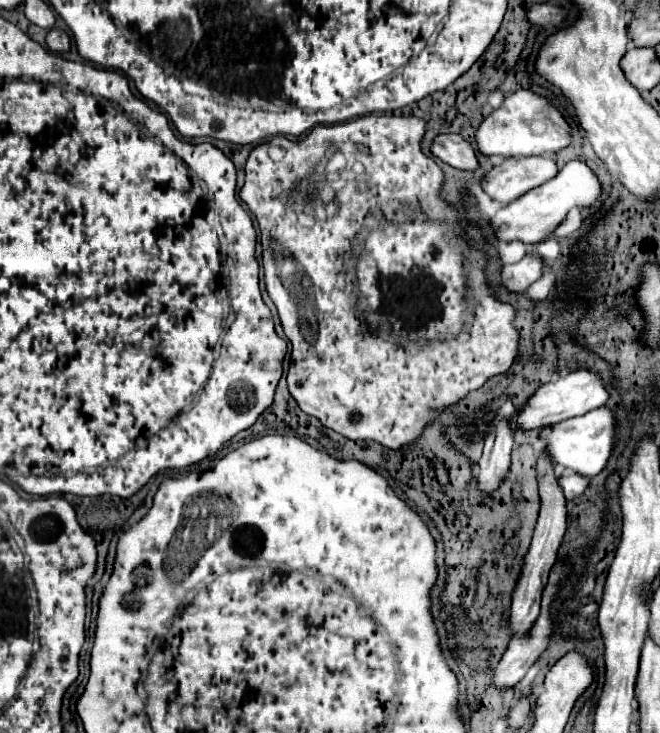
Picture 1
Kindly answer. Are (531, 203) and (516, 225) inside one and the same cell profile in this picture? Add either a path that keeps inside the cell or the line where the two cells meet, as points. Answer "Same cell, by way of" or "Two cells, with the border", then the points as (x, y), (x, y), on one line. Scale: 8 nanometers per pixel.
Same cell, by way of (525, 216)

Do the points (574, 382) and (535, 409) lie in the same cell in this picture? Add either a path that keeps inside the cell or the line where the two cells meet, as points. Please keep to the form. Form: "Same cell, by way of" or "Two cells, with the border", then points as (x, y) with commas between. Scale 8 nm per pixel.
Same cell, by way of (553, 393)

